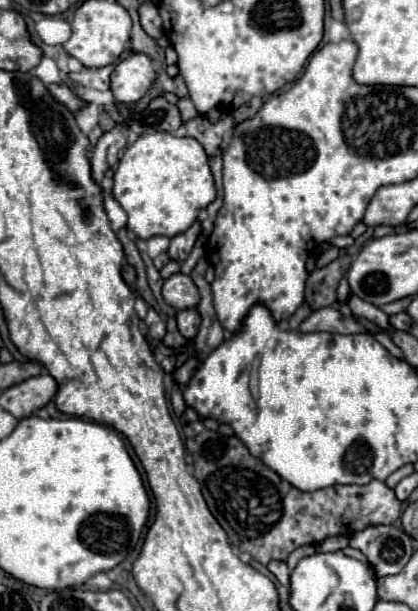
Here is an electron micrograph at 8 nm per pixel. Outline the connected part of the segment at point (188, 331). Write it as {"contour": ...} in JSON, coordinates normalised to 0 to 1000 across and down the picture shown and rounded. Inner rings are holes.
{"contour":[[[440,506],[421,516],[426,522],[426,538],[435,542],[435,548],[445,548],[445,555],[464,555],[478,535],[478,516],[469,506]]]}

